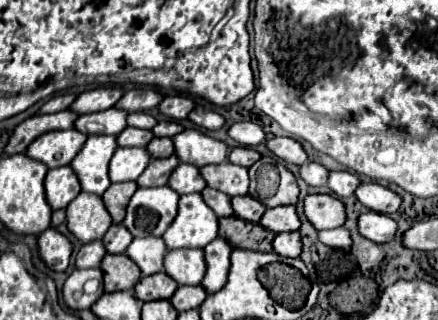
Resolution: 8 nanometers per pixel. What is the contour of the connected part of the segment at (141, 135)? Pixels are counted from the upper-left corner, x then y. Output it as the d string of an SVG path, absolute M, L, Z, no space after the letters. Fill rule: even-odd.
M124 128L118 136L116 136L116 144L120 148L124 146L146 146L152 140L152 132L150 130L140 130L140 128Z

